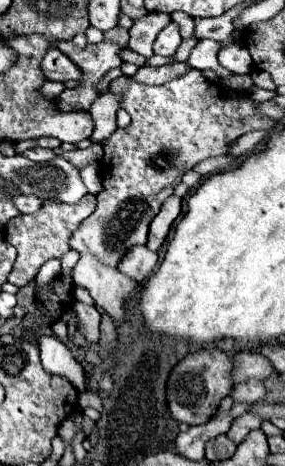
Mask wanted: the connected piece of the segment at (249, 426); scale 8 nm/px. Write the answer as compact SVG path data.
M243 413L241 417L237 417L235 421L233 421L233 425L231 425L231 429L227 431L227 437L235 443L235 445L239 445L245 437L247 437L247 433L249 431L253 431L253 429L259 429L261 427L261 417L257 417L257 415L253 415L253 413Z

